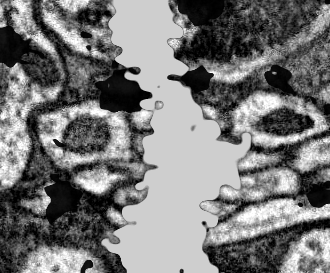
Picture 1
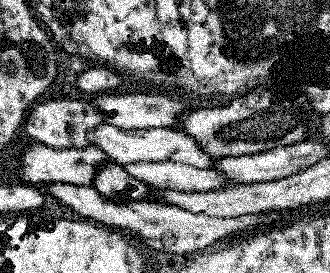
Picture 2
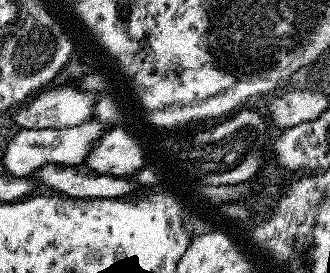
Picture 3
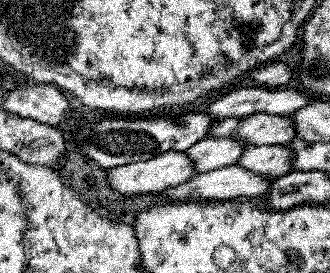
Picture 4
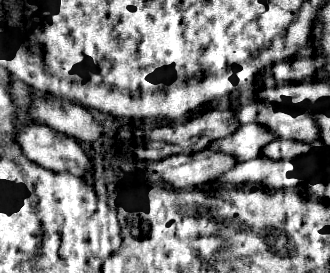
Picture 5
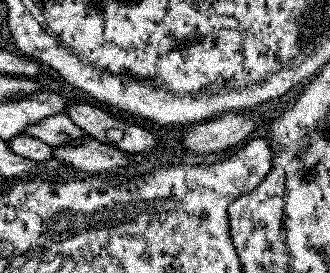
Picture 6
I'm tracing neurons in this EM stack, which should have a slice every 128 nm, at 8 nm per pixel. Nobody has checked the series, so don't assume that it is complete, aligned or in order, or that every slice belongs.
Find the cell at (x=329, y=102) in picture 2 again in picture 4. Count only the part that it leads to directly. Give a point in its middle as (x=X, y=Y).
(x=44, y=104)

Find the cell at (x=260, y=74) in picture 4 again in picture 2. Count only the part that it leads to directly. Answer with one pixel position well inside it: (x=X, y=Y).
(x=99, y=80)

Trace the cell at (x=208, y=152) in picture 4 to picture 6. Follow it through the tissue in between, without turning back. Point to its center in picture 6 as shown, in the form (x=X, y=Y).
(x=60, y=132)

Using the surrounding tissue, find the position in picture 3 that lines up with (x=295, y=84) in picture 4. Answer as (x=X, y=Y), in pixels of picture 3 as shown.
(x=57, y=65)

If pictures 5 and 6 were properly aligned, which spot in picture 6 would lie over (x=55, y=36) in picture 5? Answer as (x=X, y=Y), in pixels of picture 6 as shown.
(x=274, y=36)

